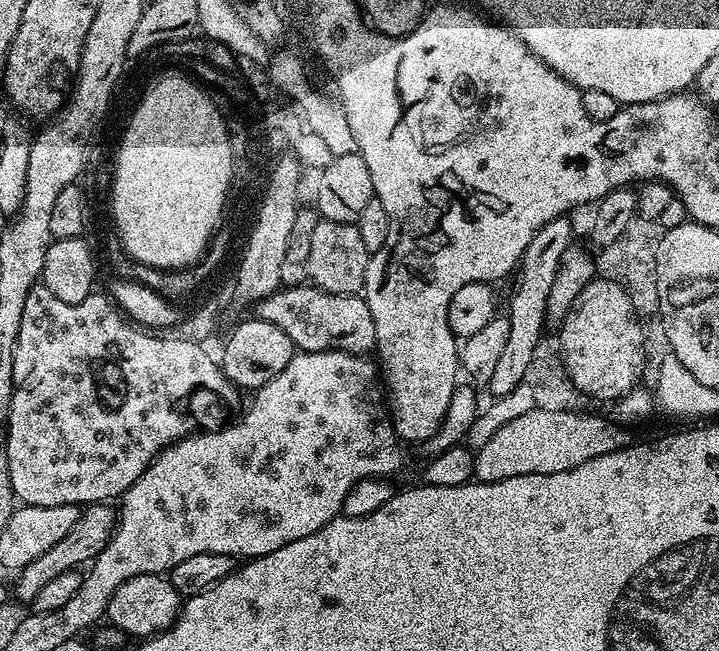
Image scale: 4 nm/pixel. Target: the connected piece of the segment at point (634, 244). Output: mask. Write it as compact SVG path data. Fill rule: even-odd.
M639 218L631 220L626 230L622 230L622 234L618 234L618 238L614 238L614 242L601 249L595 257L597 273L610 282L618 282L618 286L622 286L626 294L630 294L630 302L634 302L637 312L644 318L655 317L660 310L656 259L664 233L665 229L657 221Z

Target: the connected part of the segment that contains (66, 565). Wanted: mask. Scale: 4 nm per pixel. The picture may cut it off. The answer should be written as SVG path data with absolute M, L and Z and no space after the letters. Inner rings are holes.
M107 503L87 505L81 511L78 522L74 522L74 526L70 526L70 531L58 542L54 542L54 546L50 546L50 550L46 550L46 554L42 554L42 558L34 558L34 562L30 562L15 573L15 599L17 596L24 602L31 602L42 590L42 586L46 586L46 582L52 581L53 578L58 578L58 574L79 569L81 567L79 564L87 565L95 560L100 551L108 545L108 539L112 536L112 531L116 529L117 519L117 509Z

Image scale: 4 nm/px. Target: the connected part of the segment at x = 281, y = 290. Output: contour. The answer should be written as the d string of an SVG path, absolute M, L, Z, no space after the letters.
M311 283L296 288L281 286L255 308L259 319L274 322L300 352L349 352L362 356L376 346L374 318L370 318L370 306L360 294L330 294Z

